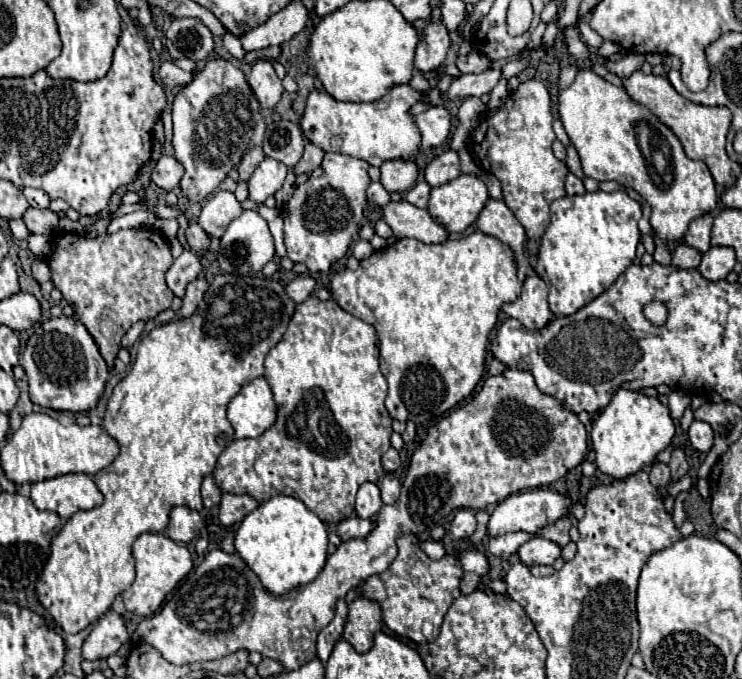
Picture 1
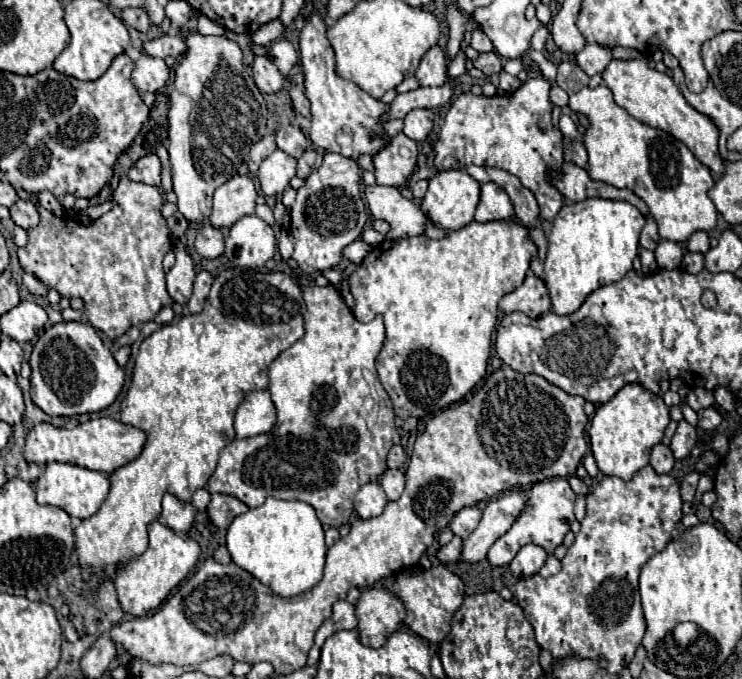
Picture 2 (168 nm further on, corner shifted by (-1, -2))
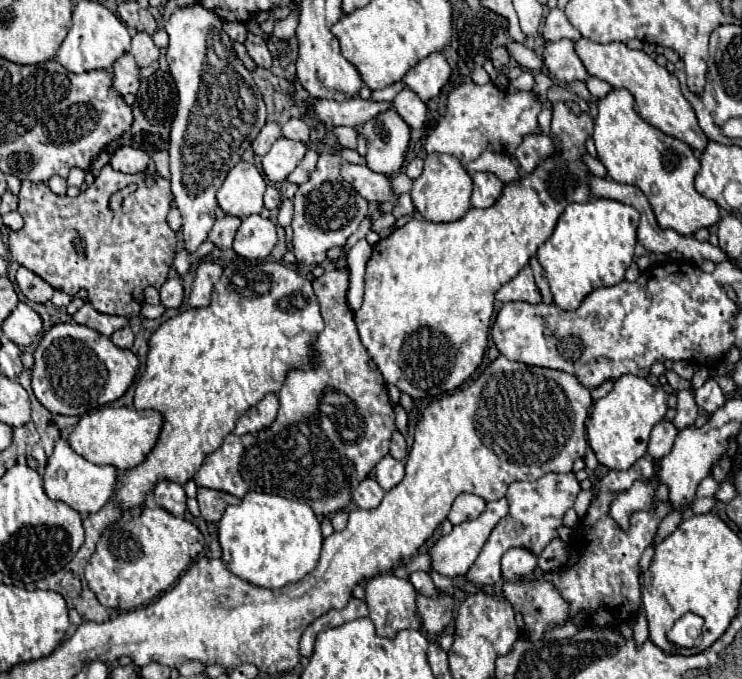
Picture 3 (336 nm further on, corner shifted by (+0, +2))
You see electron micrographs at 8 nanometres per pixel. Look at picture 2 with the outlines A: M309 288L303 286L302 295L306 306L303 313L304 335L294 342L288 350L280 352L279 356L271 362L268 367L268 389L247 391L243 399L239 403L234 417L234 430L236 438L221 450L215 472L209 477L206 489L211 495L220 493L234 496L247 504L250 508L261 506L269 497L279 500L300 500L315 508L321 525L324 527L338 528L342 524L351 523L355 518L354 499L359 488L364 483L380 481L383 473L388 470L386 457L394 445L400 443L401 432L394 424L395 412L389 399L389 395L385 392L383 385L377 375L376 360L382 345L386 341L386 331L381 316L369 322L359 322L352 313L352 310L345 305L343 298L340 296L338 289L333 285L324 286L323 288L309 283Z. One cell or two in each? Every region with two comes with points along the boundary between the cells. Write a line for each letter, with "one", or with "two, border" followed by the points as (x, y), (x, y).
A: two, border (268, 389), (276, 415), (273, 427), (270, 431), (257, 435), (244, 438), (236, 437)

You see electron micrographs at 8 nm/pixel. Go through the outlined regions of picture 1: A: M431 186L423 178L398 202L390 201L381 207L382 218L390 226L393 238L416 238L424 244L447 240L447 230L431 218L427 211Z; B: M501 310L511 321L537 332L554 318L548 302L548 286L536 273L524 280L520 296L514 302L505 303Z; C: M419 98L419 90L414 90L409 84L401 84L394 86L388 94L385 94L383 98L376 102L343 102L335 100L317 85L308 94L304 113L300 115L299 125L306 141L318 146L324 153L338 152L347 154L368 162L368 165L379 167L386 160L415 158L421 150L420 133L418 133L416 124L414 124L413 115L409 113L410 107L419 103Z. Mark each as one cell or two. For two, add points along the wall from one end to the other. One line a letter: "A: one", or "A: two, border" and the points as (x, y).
A: two, border (403, 199), (415, 205), (426, 209)
B: one
C: one

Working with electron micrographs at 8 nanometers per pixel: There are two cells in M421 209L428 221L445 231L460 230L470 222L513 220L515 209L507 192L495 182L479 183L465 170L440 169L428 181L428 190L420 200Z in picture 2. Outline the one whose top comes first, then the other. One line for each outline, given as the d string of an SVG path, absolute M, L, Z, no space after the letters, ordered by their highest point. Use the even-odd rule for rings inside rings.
M440 169L428 181L428 190L420 200L421 209L428 221L445 231L460 230L474 221L474 215L481 197L481 185L465 170Z
M495 182L480 183L481 197L474 215L476 222L513 220L515 209L507 192Z

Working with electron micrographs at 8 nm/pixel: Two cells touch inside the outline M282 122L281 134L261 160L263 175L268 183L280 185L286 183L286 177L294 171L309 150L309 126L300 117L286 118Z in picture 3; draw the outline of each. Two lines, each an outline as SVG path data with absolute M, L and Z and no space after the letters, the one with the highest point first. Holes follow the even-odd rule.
M290 117L286 118L288 122L282 122L281 134L283 138L289 138L289 140L298 140L299 142L309 143L309 126L300 117Z
M280 137L261 160L263 175L268 183L280 185L286 183L286 177L294 171L304 159L310 144Z

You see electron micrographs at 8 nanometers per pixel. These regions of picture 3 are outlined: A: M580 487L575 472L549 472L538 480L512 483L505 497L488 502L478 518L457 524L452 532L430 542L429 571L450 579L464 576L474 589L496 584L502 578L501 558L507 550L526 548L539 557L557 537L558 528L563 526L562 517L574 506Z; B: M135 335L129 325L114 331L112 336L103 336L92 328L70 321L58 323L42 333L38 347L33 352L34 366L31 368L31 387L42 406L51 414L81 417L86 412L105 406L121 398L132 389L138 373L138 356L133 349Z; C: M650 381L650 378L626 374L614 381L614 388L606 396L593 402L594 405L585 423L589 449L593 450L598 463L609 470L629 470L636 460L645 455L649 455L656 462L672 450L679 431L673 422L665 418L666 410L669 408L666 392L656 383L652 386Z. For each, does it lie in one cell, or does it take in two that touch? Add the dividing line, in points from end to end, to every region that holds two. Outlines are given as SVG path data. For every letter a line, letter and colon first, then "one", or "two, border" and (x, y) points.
A: two, border (505, 497), (508, 506), (507, 512), (495, 524), (477, 556), (465, 572), (465, 575)
B: two, border (109, 337), (120, 347), (132, 349)
C: two, border (664, 418), (650, 430), (646, 446), (647, 454)

